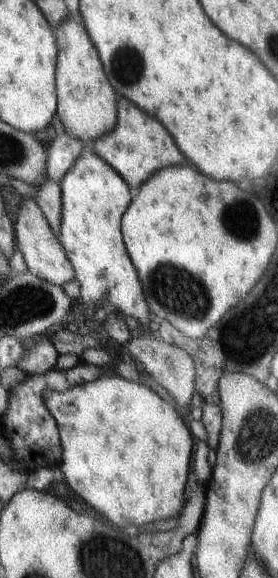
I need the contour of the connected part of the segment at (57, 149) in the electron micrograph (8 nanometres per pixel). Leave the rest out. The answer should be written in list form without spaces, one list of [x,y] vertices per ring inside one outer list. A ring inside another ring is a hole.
[[[66,131],[56,135],[48,146],[48,179],[56,184],[62,183],[67,172],[75,166],[85,145],[83,140],[70,136]]]

